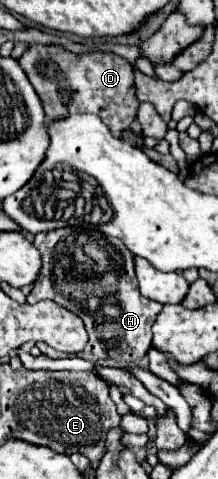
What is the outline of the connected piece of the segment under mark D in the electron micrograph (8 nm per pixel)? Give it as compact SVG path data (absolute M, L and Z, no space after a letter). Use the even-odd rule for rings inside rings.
M33 46L19 58L19 66L39 94L49 122L89 112L99 116L109 126L111 134L121 136L121 132L135 120L139 106L133 86L133 66L111 52L87 52L75 54L75 68L71 70L67 68L67 56L71 54L59 46Z

